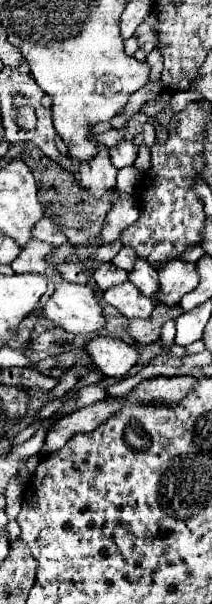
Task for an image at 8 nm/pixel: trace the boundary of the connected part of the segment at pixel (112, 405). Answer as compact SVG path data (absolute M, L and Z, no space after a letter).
M103 400L103 402L95 404L95 406L87 406L87 408L81 408L81 410L73 412L73 414L63 416L47 432L41 452L45 454L45 452L53 452L53 450L61 448L61 444L65 444L65 440L69 440L69 436L73 436L77 432L95 430L97 424L107 420L119 408L121 408L121 404L117 400Z

